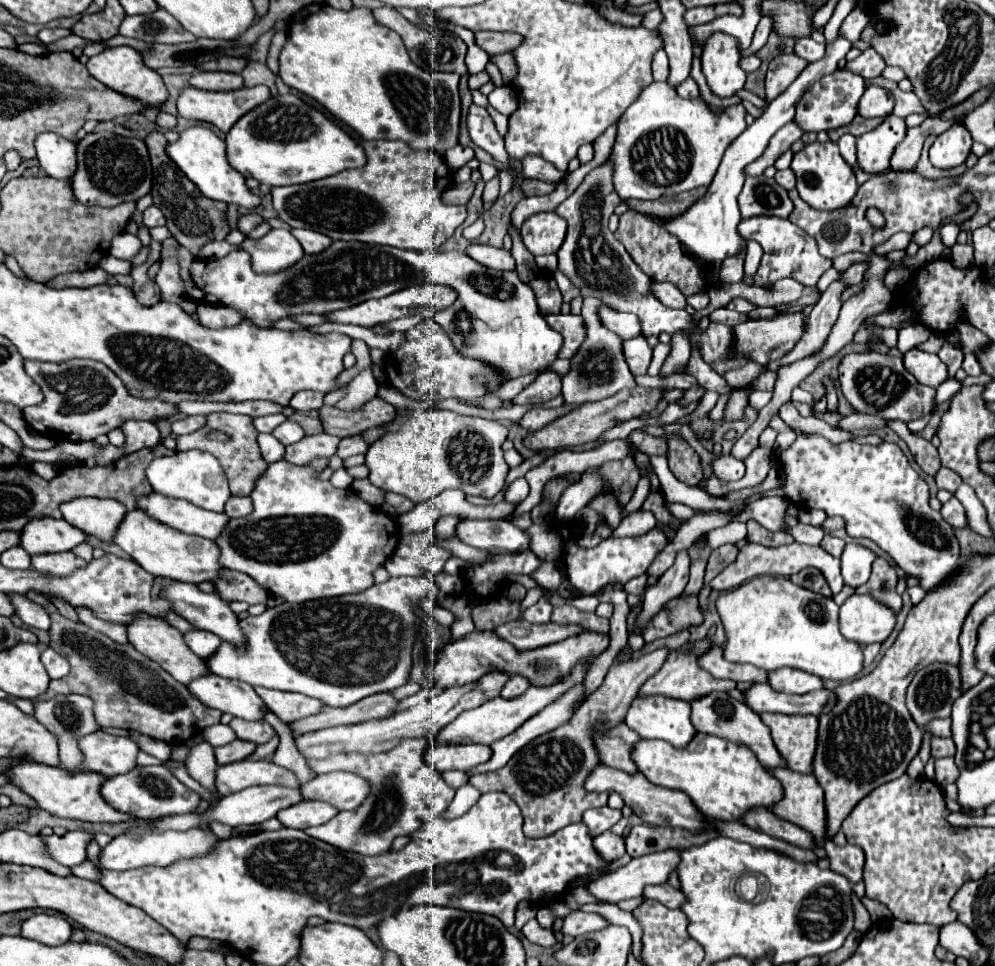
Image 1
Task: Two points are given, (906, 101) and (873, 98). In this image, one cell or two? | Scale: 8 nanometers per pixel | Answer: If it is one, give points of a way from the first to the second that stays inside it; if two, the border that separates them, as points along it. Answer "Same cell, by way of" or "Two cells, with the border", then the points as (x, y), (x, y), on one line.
Two cells, with the border (867, 87), (879, 86), (880, 88), (887, 89), (887, 91), (891, 93), (895, 100), (893, 113)

